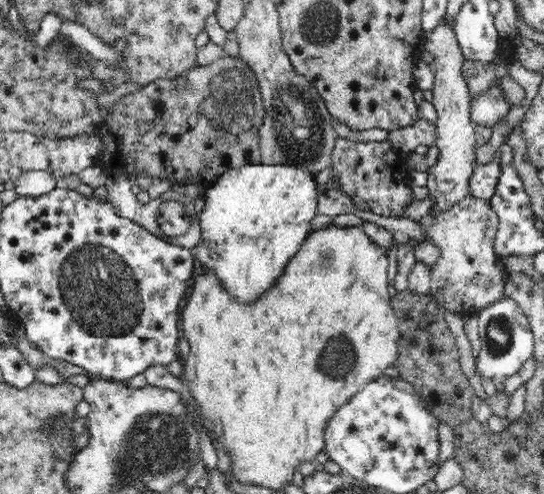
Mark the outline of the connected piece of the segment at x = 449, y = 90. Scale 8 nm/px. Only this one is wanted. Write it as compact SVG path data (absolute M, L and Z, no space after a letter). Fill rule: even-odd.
M447 18L441 19L439 25L433 31L422 33L421 48L430 51L434 57L432 68L434 70L435 81L432 84L432 103L437 112L436 142L435 146L439 150L436 164L428 169L427 189L428 198L433 198L433 211L431 216L437 213L446 213L446 209L452 209L465 197L471 196L469 190L469 180L475 167L475 151L479 149L475 138L475 124L469 119L469 90L465 80L461 76L461 66L465 60L463 50L458 44L453 23Z

